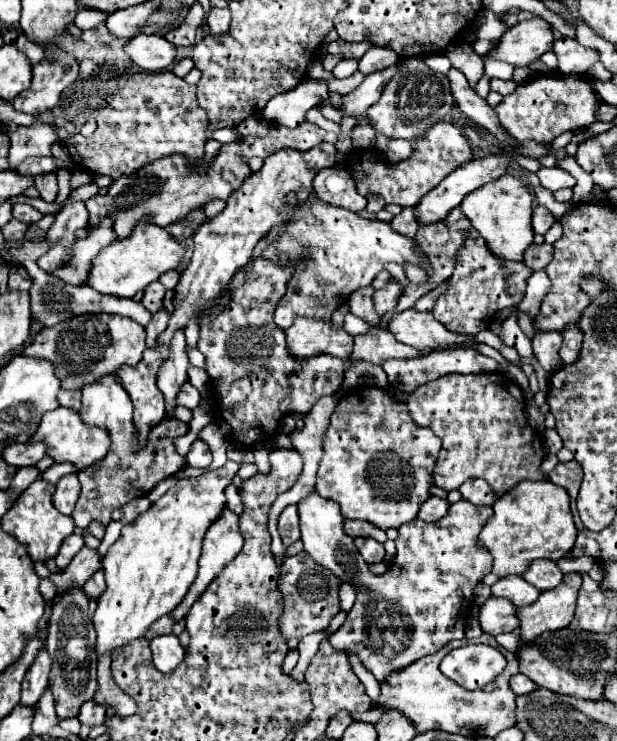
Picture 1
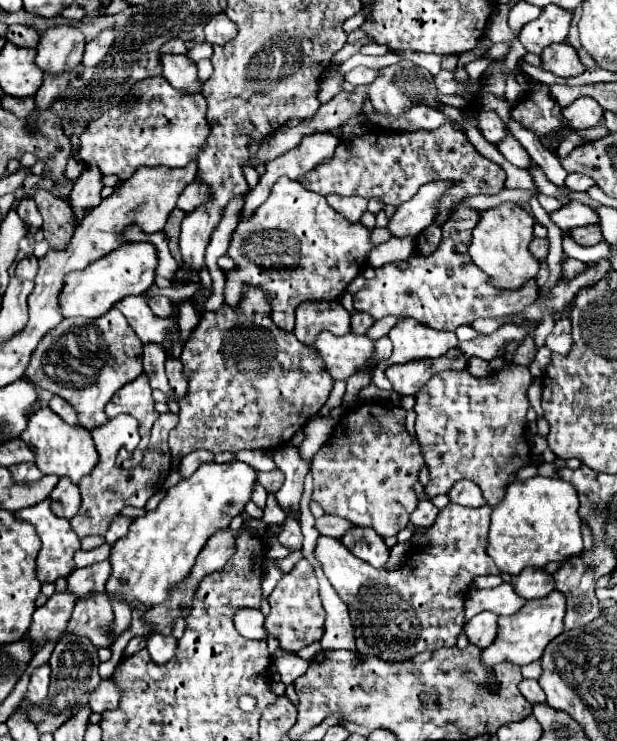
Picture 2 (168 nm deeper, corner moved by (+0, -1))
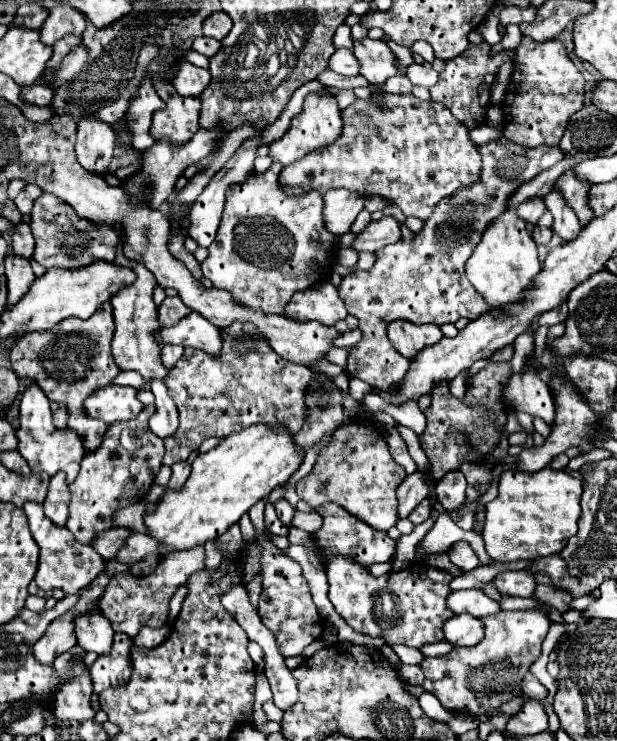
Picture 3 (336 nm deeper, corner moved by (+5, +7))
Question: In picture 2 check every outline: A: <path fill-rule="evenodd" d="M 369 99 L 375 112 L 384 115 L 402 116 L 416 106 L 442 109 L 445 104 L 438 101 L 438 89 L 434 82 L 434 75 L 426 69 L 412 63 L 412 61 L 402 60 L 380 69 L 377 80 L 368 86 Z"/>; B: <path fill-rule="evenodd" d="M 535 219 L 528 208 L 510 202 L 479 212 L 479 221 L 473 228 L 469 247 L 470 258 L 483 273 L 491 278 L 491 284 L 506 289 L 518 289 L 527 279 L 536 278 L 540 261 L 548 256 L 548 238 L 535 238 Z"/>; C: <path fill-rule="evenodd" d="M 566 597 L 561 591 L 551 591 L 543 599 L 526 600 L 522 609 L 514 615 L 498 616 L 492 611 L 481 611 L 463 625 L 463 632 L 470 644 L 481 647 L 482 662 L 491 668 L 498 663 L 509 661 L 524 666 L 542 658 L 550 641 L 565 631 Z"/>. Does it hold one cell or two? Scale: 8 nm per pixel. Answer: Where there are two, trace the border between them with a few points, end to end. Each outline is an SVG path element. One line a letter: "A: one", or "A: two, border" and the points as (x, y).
A: one
B: two, border (535, 238), (529, 243), (528, 250), (539, 261)
C: two, border (499, 616), (497, 618), (497, 635), (482, 650)

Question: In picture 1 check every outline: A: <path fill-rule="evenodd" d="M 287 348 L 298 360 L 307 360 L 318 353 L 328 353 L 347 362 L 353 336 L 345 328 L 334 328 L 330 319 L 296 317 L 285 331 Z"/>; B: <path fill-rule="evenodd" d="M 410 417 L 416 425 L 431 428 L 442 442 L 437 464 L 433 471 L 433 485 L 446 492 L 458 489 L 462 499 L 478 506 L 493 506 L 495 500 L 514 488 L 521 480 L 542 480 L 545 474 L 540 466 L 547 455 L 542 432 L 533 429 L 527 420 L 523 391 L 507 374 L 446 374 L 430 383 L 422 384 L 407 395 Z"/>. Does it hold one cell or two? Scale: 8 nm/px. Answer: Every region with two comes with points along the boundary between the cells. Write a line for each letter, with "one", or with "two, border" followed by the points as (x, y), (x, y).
A: one
B: two, border (456, 488), (466, 479), (481, 478), (497, 497)

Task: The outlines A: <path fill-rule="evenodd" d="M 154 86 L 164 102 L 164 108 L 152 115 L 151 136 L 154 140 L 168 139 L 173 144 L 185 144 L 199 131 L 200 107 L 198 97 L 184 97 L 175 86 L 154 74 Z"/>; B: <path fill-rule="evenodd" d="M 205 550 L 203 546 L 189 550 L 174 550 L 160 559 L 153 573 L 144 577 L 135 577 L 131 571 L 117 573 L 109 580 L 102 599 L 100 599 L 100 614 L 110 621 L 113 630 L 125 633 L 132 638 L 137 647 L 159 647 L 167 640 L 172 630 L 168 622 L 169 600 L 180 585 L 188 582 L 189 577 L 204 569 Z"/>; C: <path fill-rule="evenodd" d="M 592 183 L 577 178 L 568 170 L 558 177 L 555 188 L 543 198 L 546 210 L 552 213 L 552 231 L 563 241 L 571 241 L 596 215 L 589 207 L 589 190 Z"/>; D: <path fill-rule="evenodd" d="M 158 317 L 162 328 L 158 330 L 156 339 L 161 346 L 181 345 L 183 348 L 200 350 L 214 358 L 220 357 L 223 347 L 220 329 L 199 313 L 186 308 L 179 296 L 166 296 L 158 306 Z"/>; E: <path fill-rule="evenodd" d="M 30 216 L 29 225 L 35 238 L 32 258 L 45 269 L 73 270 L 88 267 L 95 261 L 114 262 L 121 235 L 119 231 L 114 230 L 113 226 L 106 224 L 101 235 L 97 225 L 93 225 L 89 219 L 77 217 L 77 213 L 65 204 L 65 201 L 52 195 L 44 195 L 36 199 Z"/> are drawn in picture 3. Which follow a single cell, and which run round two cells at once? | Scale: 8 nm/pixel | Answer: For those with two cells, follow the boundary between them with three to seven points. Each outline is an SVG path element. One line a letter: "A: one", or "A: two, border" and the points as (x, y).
A: one
B: two, border (168, 624), (166, 623), (158, 627), (142, 627), (132, 638)
C: two, border (555, 186), (562, 199), (582, 225)
D: two, border (192, 312), (172, 326), (162, 326)
E: one

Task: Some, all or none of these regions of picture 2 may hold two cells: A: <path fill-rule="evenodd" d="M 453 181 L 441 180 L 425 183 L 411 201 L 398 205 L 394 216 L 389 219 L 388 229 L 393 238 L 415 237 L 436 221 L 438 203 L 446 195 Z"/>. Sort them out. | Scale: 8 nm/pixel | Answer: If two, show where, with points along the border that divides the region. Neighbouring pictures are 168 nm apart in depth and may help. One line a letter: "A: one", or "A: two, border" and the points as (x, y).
A: one

